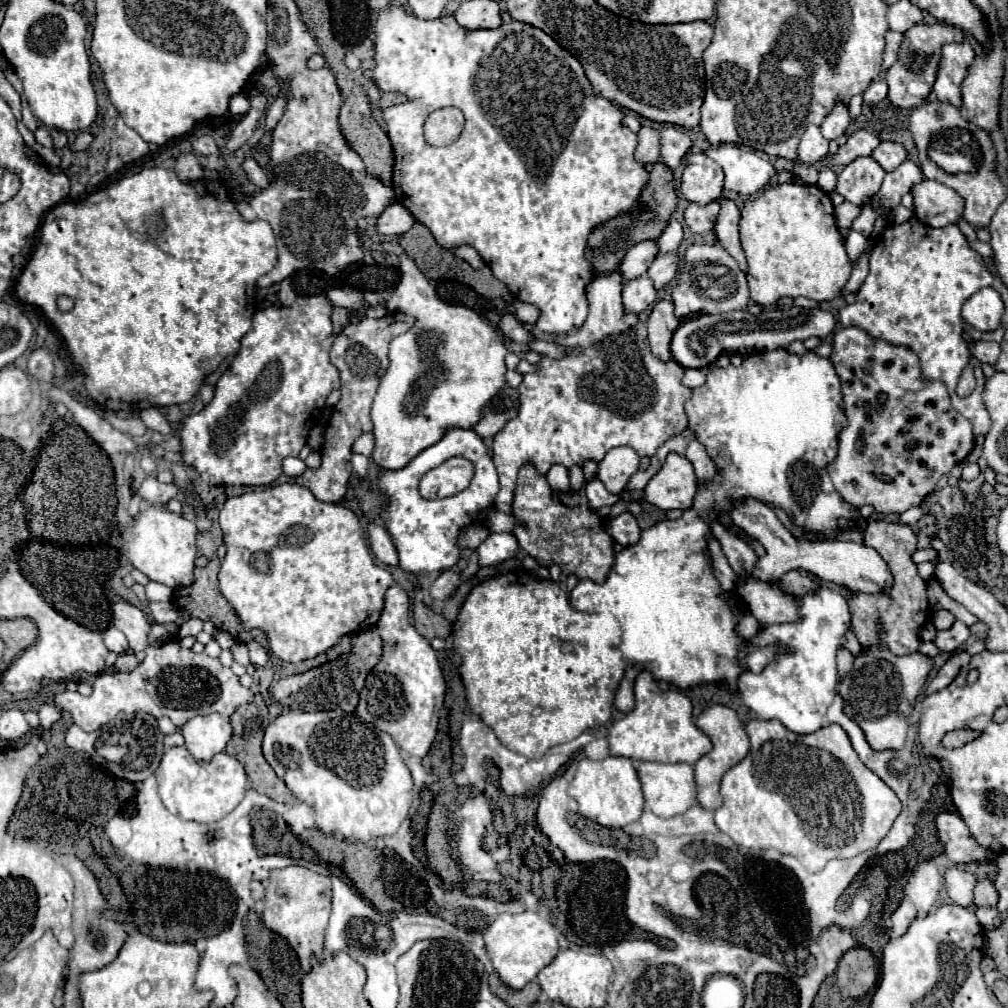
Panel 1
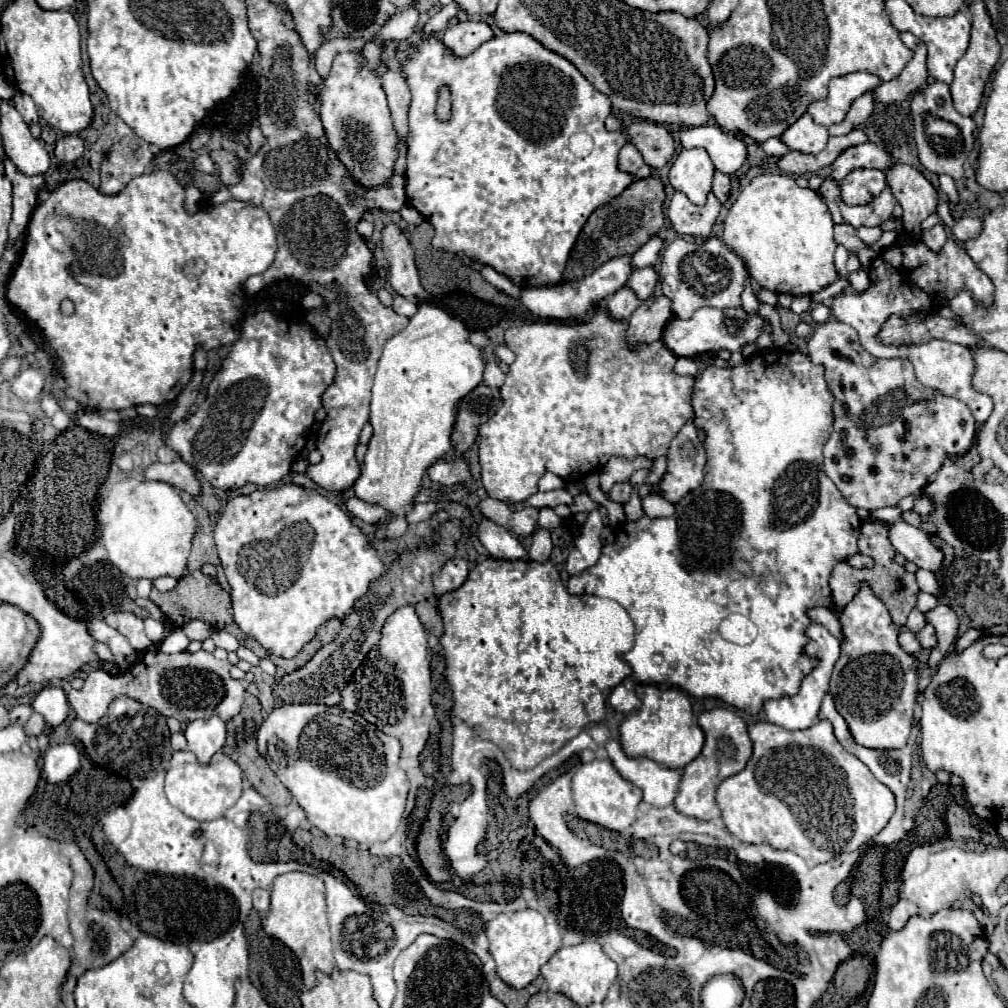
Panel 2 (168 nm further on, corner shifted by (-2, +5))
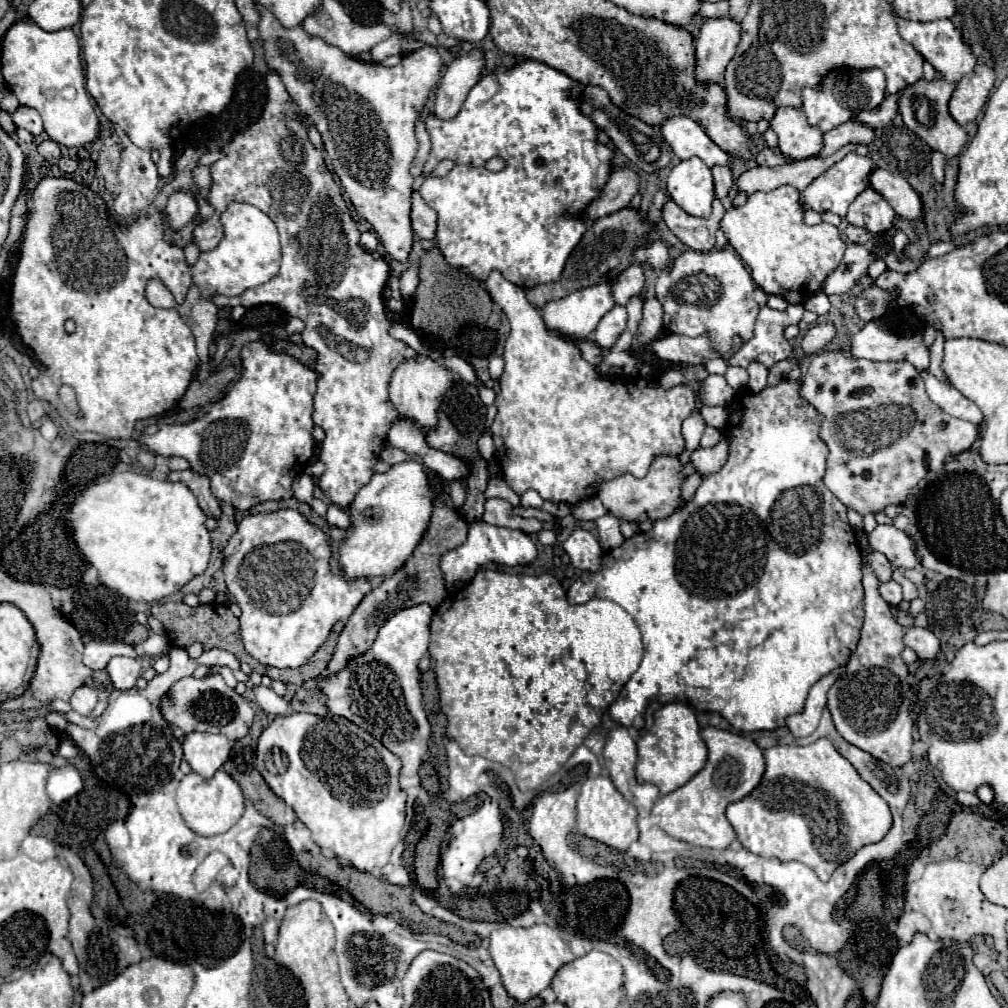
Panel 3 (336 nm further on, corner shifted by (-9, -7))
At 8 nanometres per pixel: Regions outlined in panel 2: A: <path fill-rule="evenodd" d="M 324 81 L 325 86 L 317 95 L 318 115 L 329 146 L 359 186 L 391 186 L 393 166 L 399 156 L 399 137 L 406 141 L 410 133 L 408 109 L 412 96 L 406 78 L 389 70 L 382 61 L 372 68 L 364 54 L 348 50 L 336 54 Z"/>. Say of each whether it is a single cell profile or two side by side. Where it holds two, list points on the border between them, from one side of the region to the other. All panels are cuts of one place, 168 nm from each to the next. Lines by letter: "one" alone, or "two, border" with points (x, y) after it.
A: two, border (390, 70), (387, 70), (380, 77), (380, 80), (394, 130), (400, 136)

